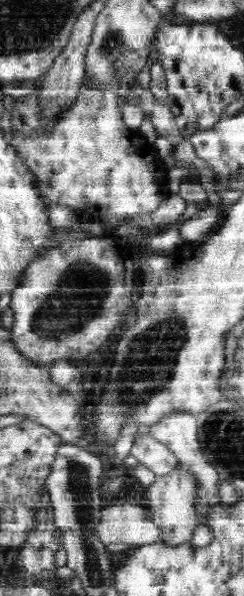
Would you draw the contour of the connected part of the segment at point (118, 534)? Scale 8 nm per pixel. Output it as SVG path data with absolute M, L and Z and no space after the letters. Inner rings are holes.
M128 503L103 507L97 527L98 539L105 545L121 542L139 547L143 544L156 543L161 540L160 529L153 523L149 507L134 506Z

